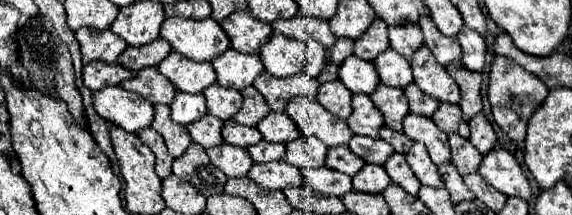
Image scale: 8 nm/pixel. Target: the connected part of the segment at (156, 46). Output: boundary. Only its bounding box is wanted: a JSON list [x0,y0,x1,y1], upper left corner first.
[120,38,172,70]

